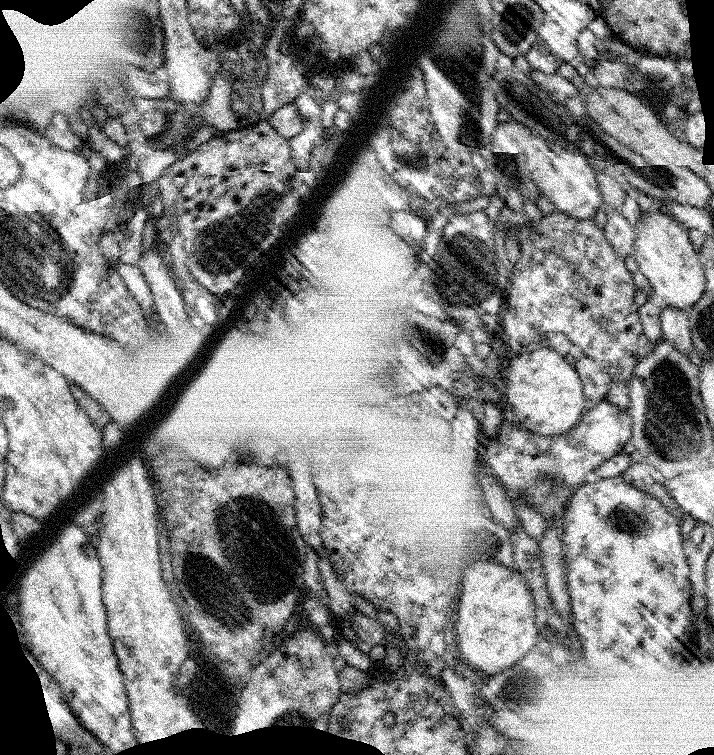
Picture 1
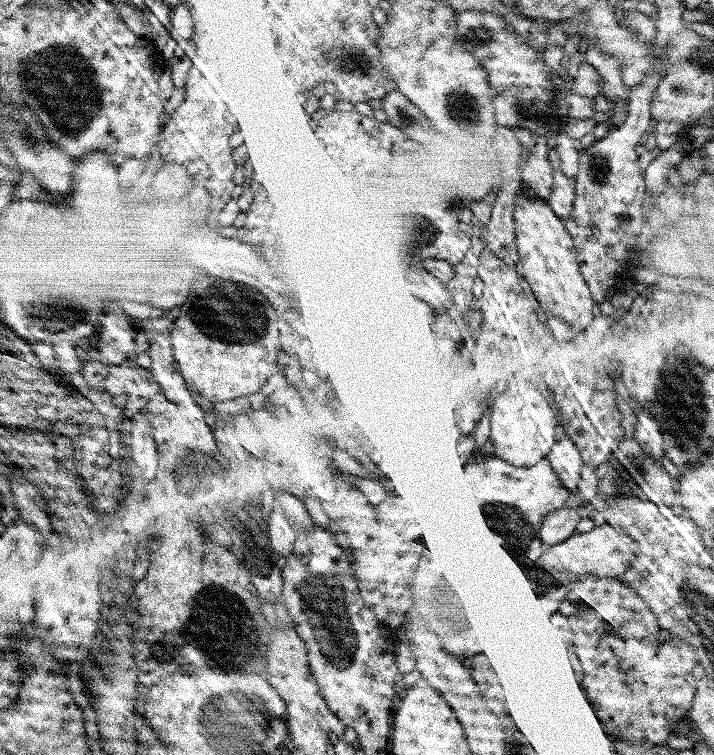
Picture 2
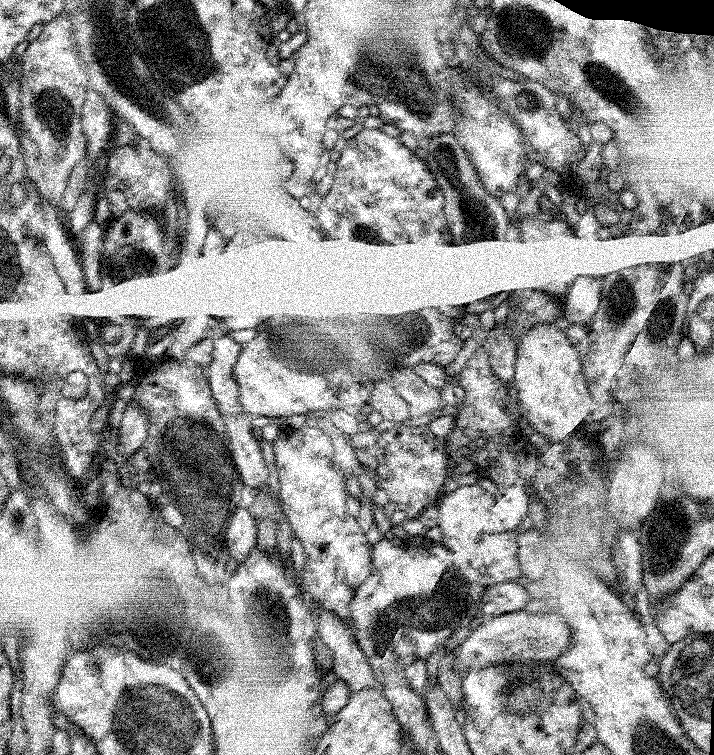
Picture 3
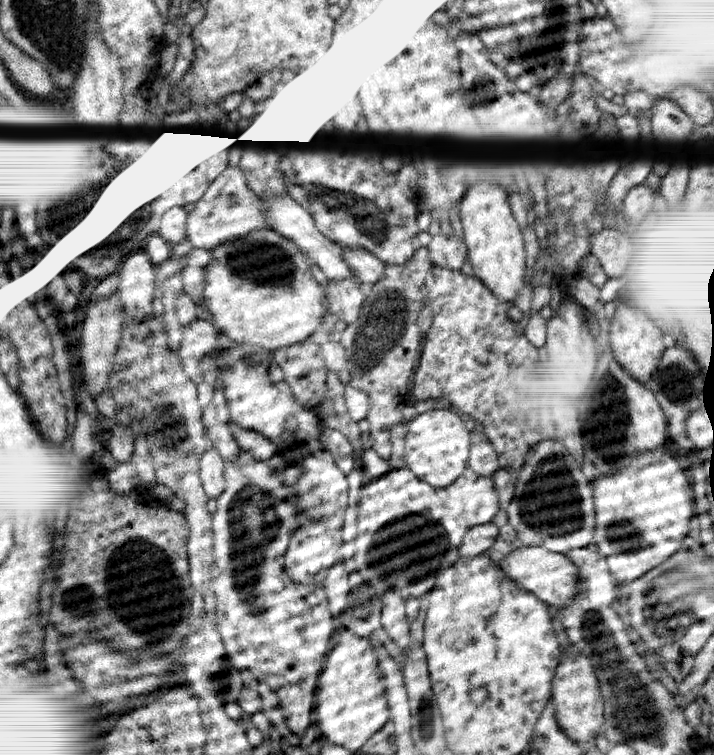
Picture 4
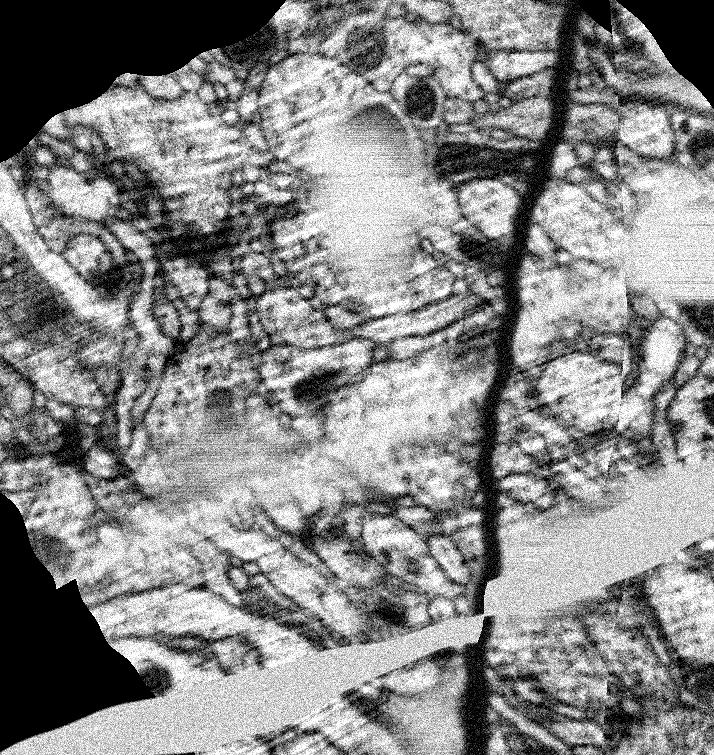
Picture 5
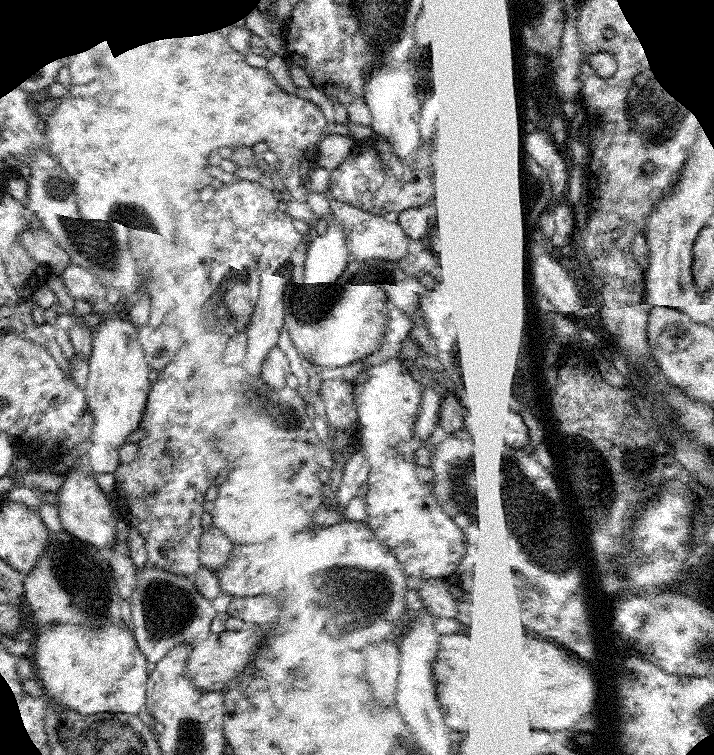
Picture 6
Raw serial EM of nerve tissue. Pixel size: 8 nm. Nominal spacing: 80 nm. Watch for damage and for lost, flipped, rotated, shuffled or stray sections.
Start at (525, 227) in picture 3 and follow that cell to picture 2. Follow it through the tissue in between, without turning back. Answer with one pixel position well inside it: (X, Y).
(538, 175)

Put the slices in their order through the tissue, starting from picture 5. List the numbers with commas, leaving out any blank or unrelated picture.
5, 1, 4, 6, 2, 3

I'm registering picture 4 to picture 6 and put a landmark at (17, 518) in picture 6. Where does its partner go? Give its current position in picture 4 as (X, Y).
(624, 333)

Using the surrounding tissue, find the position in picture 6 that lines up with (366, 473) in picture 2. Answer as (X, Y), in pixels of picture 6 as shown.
(353, 484)

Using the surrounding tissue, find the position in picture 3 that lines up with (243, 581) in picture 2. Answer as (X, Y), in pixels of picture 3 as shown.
(192, 570)

